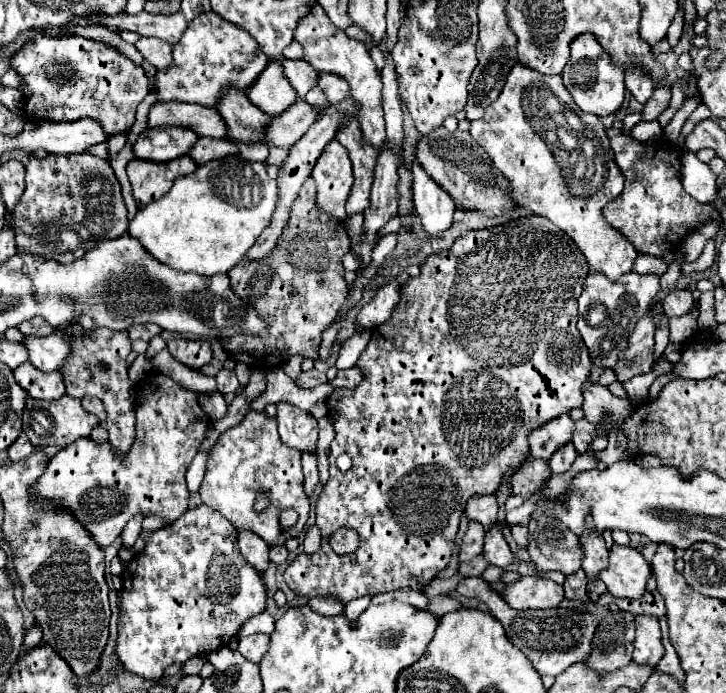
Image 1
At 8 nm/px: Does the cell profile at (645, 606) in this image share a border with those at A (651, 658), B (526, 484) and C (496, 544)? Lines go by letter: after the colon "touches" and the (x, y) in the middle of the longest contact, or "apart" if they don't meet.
A: touches (649, 614)
B: apart
C: apart

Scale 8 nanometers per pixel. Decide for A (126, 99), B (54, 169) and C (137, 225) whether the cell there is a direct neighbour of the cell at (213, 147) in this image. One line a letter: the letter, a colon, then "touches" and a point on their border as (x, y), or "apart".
A: apart
B: apart
C: touches (217, 158)

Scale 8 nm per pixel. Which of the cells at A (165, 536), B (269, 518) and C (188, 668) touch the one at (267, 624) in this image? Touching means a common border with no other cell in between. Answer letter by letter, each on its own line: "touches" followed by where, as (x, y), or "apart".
A: touches (247, 619)
B: apart
C: apart

